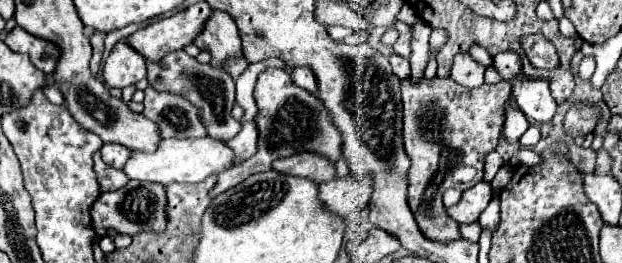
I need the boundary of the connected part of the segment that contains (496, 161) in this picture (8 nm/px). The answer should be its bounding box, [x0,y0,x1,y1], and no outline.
[484,150,504,182]

